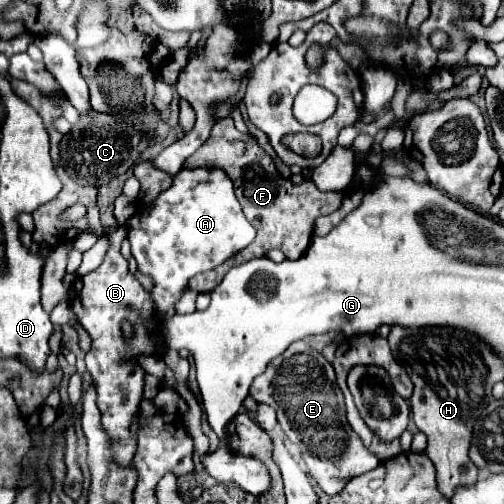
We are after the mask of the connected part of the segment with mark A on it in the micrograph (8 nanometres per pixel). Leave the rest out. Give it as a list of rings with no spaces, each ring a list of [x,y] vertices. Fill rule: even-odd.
[[[184,168],[180,170],[174,176],[172,186],[156,198],[152,212],[144,212],[142,202],[138,200],[138,212],[128,220],[128,228],[130,228],[128,238],[132,244],[132,256],[138,262],[138,270],[142,274],[152,276],[156,284],[150,296],[158,304],[156,312],[162,320],[168,320],[170,316],[174,316],[174,302],[182,296],[182,290],[186,288],[192,276],[220,266],[222,262],[232,258],[236,252],[246,248],[256,236],[256,230],[246,220],[234,196],[234,186],[222,168],[192,168],[192,170]]]

